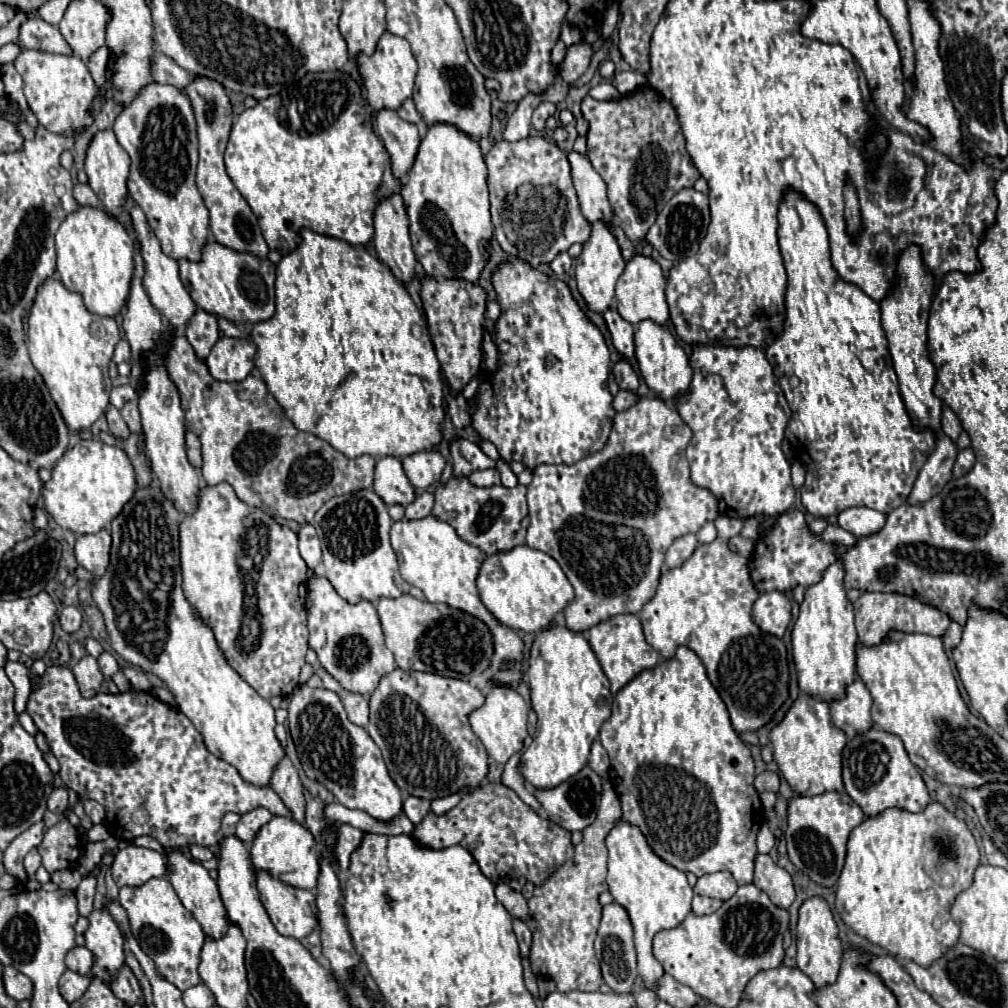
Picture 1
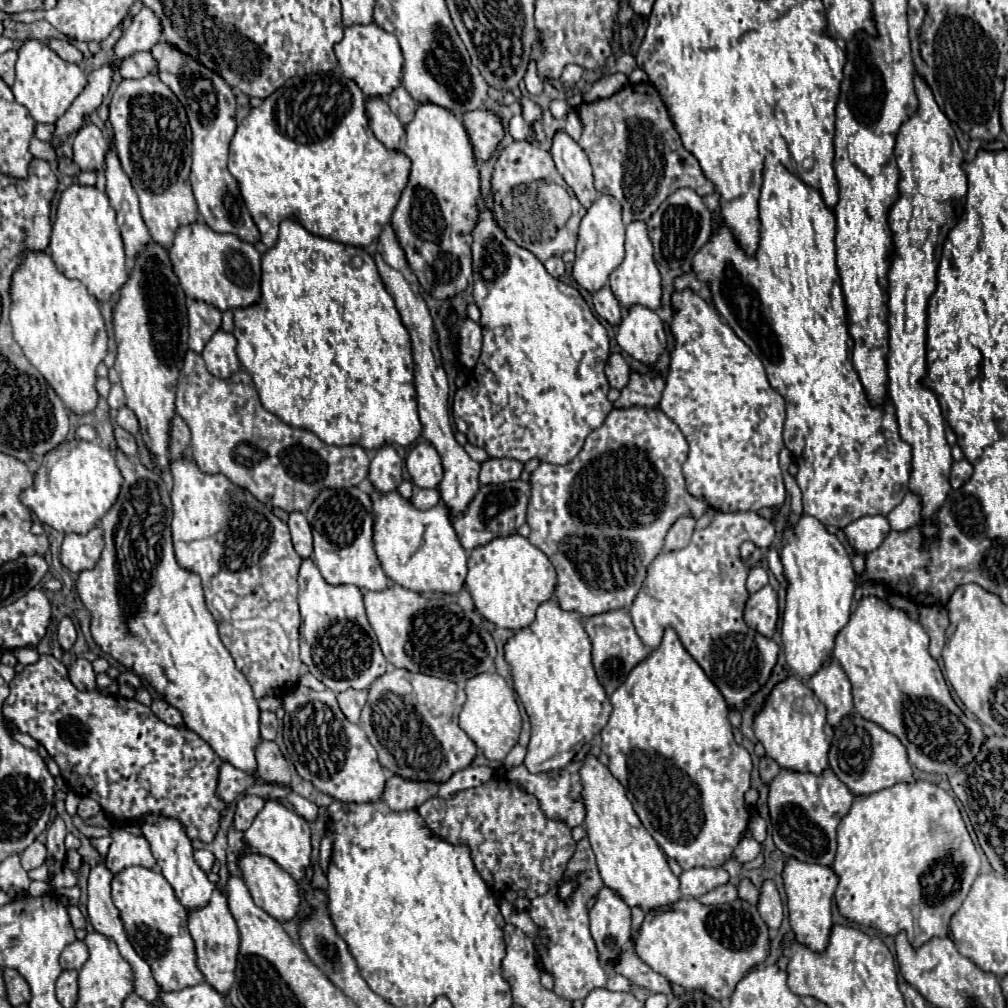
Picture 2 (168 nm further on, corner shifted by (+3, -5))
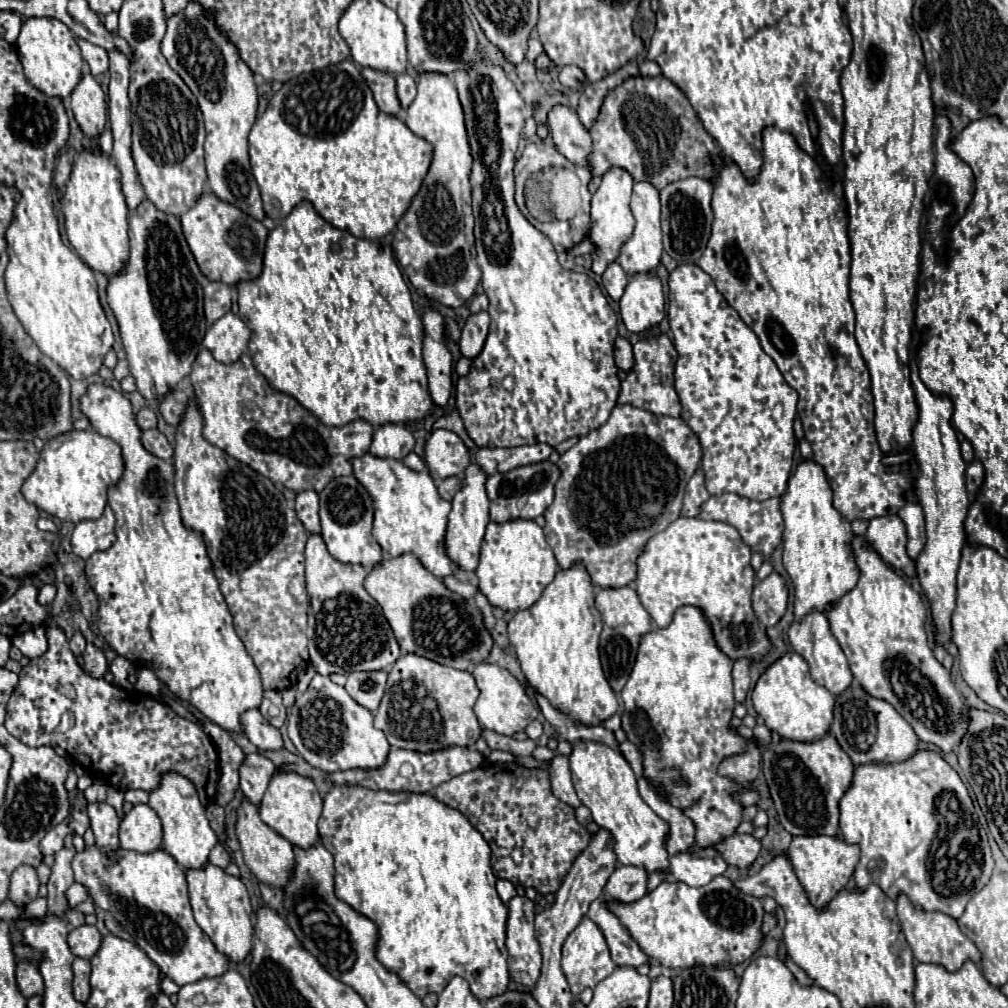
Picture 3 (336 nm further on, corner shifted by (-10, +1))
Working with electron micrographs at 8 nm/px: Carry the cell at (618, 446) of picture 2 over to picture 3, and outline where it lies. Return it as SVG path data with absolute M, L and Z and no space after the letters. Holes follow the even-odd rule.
M617 405L605 425L581 437L557 461L561 471L555 483L555 501L545 511L545 537L561 569L583 565L595 587L619 589L637 579L637 557L645 553L649 537L667 529L683 507L685 485L701 463L699 437L681 417L655 415L633 405Z

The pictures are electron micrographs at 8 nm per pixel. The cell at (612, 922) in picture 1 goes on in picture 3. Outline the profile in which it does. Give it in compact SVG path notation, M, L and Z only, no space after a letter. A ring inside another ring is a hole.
M619 865L609 877L605 893L609 901L625 901L625 903L639 901L647 893L647 873L639 867Z

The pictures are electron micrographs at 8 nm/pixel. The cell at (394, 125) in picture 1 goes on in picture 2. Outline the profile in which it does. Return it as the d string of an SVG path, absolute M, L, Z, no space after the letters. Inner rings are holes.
M366 97L366 115L374 135L388 149L398 149L398 143L404 135L404 125L390 111L388 103L382 97Z

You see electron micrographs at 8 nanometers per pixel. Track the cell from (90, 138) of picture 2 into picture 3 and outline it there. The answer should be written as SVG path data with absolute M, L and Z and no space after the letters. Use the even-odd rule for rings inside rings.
M85 71L81 83L71 93L71 107L85 137L97 139L107 123L107 105L105 93L89 71Z

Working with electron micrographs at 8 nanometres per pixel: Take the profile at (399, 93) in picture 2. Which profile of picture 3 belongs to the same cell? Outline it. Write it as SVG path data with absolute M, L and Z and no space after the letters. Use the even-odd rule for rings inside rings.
M399 75L397 77L397 97L401 101L401 107L407 109L413 101L413 97L417 97L417 81L411 75Z

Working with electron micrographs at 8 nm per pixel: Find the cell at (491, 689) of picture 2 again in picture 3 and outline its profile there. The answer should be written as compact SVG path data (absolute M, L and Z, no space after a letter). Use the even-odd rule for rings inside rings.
M481 663L481 665L475 667L473 677L475 677L477 687L481 691L481 695L475 703L475 715L485 729L511 737L519 731L525 731L525 727L539 715L539 709L527 697L525 687L505 667L491 665L491 663Z

